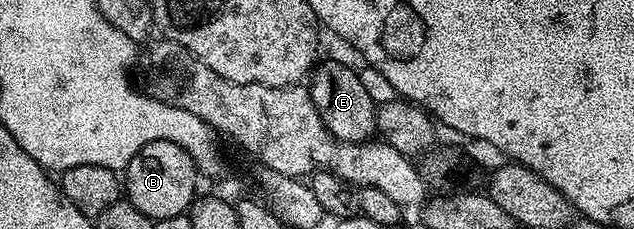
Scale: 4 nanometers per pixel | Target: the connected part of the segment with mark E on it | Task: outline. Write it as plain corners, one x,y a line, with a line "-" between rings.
333,58
320,62
312,67
308,75
307,89
323,124
338,143
370,141
377,128
375,103
367,88
363,88
360,73
356,69
353,71
347,63
336,62

